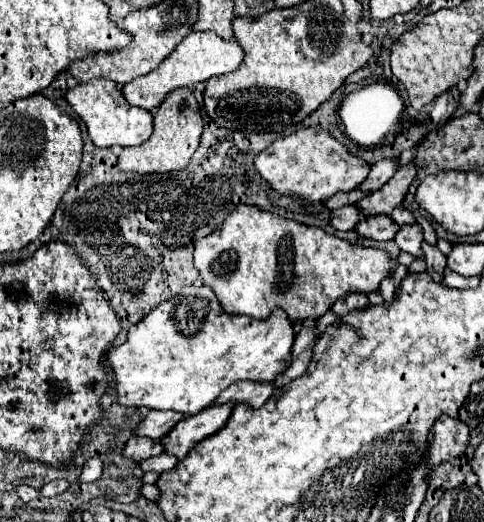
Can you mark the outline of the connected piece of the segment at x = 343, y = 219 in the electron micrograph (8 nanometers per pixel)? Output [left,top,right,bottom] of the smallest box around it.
[329,205,359,231]

